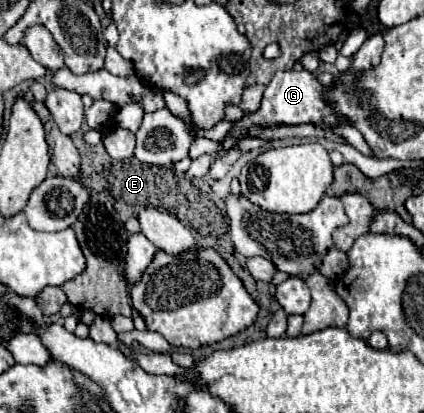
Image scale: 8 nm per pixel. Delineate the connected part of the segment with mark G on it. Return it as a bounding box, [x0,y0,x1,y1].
[223,71,345,151]

